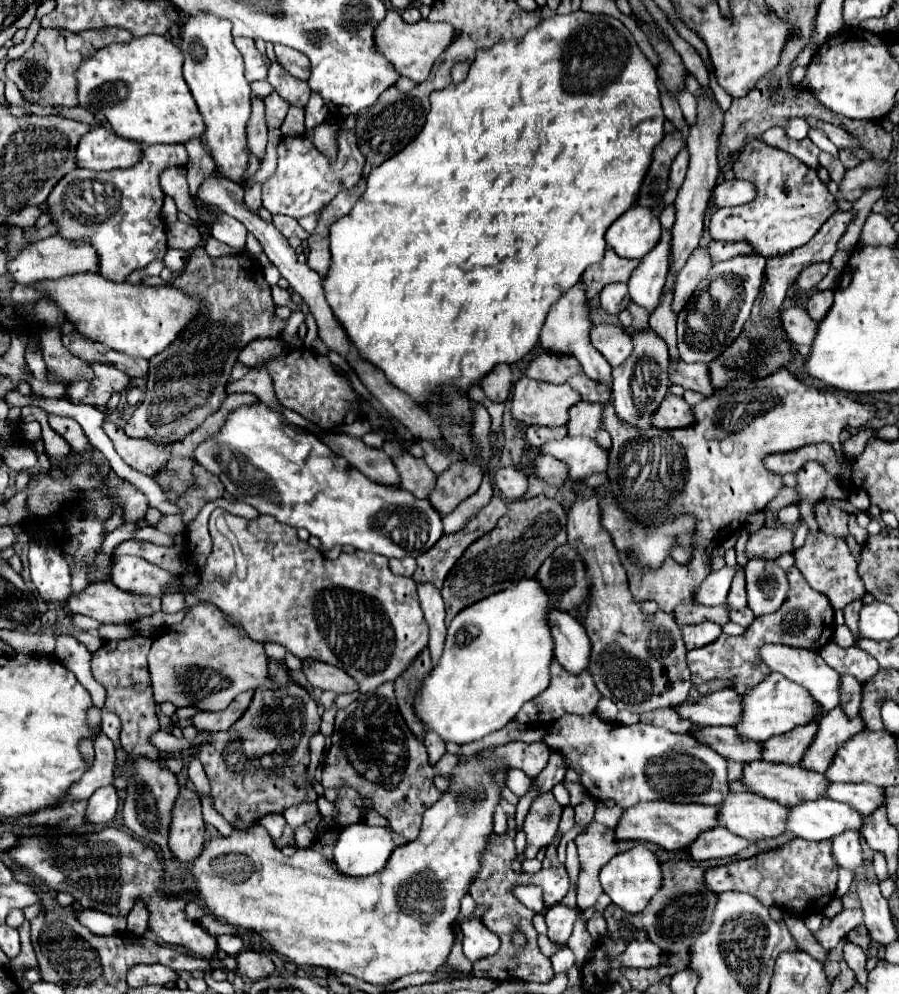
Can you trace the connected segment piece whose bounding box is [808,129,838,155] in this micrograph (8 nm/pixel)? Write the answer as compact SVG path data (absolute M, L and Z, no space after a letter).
M810 129L810 133L808 133L808 137L822 149L822 151L828 151L830 155L836 155L838 153L838 149L836 149L836 145L832 145L830 143L830 139L822 133L822 131L818 131L818 129Z

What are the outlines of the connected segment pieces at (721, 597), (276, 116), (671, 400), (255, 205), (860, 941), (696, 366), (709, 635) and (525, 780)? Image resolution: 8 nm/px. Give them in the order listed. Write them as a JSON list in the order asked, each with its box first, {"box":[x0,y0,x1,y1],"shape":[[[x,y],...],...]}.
[{"box":[694,565,740,605],"shape":[[[724,565],[722,569],[712,571],[704,579],[704,583],[694,591],[694,601],[700,605],[722,605],[722,603],[726,603],[730,583],[732,583],[738,569],[740,569],[740,565],[736,565],[736,567]]]},{"box":[266,91,290,129],"shape":[[[276,91],[270,93],[266,99],[266,123],[268,123],[268,129],[274,129],[274,127],[280,127],[280,123],[284,121],[288,109],[290,109],[290,103],[286,99],[282,99]]]},{"box":[652,395,692,429],"shape":[[[666,395],[666,399],[652,415],[652,425],[660,429],[686,427],[688,423],[692,423],[692,409],[682,397],[676,395]]]},{"box":[244,185,262,213],"shape":[[[252,185],[250,189],[246,189],[244,199],[246,199],[246,205],[250,207],[250,211],[258,213],[258,209],[262,207],[262,199],[260,199],[260,185]]]},{"box":[846,925,870,953],"shape":[[[860,925],[860,927],[854,929],[854,931],[850,931],[846,937],[848,937],[848,941],[852,941],[854,945],[862,947],[866,953],[870,951],[870,935],[868,935],[868,931],[866,931],[864,925]]]},{"box":[668,361,714,395],"shape":[[[678,361],[674,367],[670,367],[668,377],[670,377],[670,383],[676,383],[684,389],[700,391],[702,395],[708,395],[708,391],[714,391],[714,387],[710,387],[708,365],[706,363]]]},{"box":[680,621,722,651],"shape":[[[704,621],[700,625],[682,625],[680,631],[682,631],[682,637],[684,637],[686,649],[690,651],[690,649],[704,647],[704,645],[716,641],[722,633],[722,627],[712,623],[712,621]]]},{"box":[506,769,532,797],"shape":[[[510,769],[510,771],[508,771],[506,785],[510,787],[510,791],[512,791],[514,795],[524,797],[526,791],[530,789],[530,783],[532,783],[532,779],[530,779],[524,771],[520,771],[520,769]]]}]

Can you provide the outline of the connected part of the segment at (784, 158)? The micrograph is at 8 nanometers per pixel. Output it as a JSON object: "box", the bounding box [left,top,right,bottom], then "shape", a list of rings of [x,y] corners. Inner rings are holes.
{"box":[708,139,838,259],"shape":[[[758,139],[748,141],[734,157],[732,171],[736,179],[750,181],[756,187],[756,199],[738,207],[716,209],[708,225],[710,237],[716,241],[744,241],[766,259],[808,243],[838,209],[832,207],[832,193],[816,171],[788,151],[766,145]]]}

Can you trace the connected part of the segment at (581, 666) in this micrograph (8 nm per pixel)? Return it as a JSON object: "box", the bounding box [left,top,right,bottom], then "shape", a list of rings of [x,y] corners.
{"box":[548,611,590,673],"shape":[[[548,611],[548,625],[554,639],[554,657],[558,663],[570,671],[580,673],[588,667],[590,639],[584,631],[584,625],[564,611]]]}

